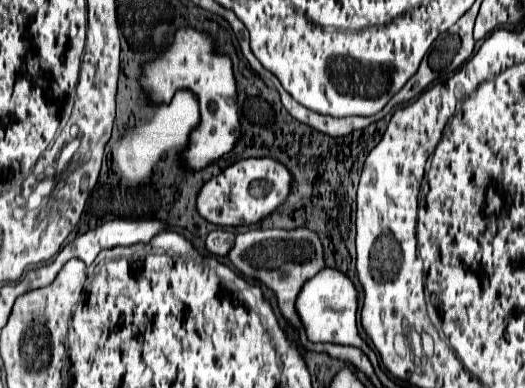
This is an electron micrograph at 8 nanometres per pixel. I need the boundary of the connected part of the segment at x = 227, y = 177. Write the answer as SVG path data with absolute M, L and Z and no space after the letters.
M245 158L211 178L197 196L199 214L217 226L257 224L275 212L291 192L293 174L275 158Z

